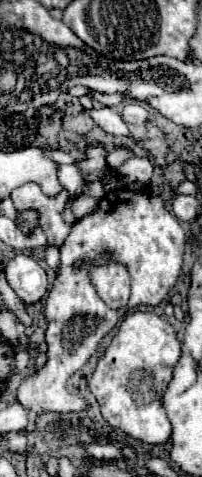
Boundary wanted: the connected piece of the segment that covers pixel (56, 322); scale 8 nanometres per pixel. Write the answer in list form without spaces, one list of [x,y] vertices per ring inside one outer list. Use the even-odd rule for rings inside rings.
[[[112,191],[104,195],[94,213],[78,219],[60,249],[60,273],[46,297],[48,361],[38,373],[26,377],[18,387],[18,401],[30,409],[28,431],[34,429],[34,421],[42,411],[72,413],[86,409],[88,403],[84,397],[72,395],[66,389],[68,377],[90,359],[102,337],[126,315],[128,309],[136,309],[140,305],[156,307],[180,275],[186,237],[178,219],[166,211],[162,199],[154,193],[130,191],[130,201],[118,201],[118,193],[120,191]],[[104,261],[118,261],[130,271],[132,293],[126,309],[110,309],[98,297],[88,279],[90,267]]]

